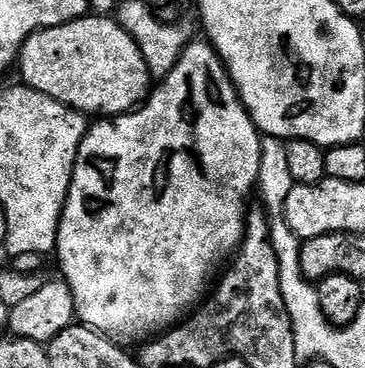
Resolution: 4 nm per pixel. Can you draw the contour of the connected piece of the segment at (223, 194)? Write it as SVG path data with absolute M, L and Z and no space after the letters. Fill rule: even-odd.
M205 40L190 41L181 53L181 59L175 64L173 71L156 83L155 89L140 108L127 114L109 116L104 120L94 122L97 123L94 126L92 123L86 129L83 140L79 144L79 152L75 156L71 188L57 229L55 258L61 261L60 277L73 293L77 309L76 321L82 326L89 326L99 331L104 338L111 340L116 346L137 348L149 339L164 334L166 330L173 329L178 322L182 321L183 316L188 315L206 297L219 271L236 254L242 238L245 237L247 213L245 201L248 200L249 193L251 195L254 193L257 185L263 135L253 122L253 117L246 112L245 105L233 86L233 81L229 79L229 71L226 70L225 63L222 62L215 47Z

